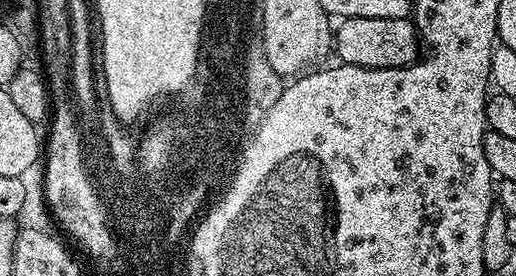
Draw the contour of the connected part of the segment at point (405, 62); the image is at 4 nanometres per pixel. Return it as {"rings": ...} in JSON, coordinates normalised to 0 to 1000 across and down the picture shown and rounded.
{"rings":[[[676,62],[647,101],[645,185],[651,203],[657,196],[655,225],[674,243],[762,250],[789,243],[814,210],[816,145],[795,65]]]}

